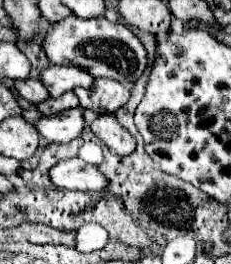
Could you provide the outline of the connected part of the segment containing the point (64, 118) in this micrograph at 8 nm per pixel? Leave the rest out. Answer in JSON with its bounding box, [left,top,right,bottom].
[36,107,86,143]

